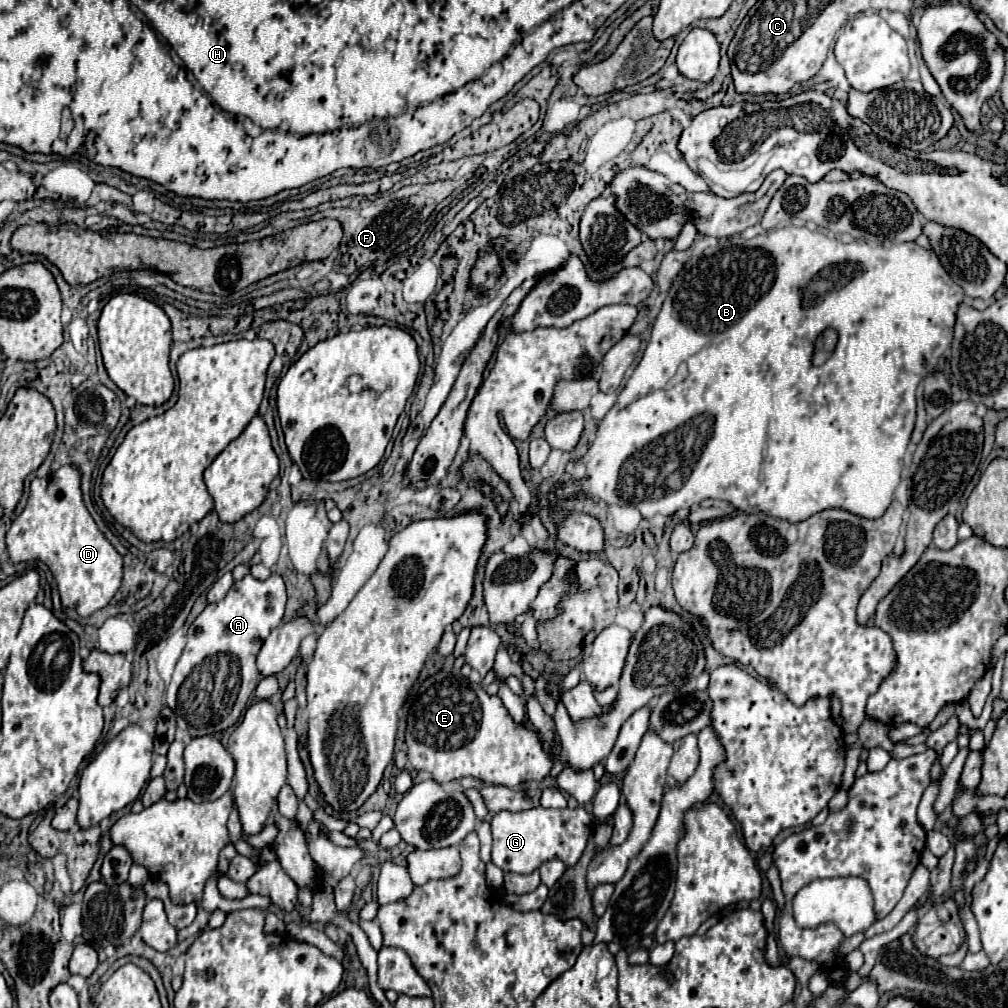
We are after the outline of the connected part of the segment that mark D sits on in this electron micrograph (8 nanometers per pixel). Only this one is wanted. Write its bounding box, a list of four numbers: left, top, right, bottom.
[6,467,122,617]

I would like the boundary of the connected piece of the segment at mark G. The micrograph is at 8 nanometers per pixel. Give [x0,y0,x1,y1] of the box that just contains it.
[492,807,594,873]

